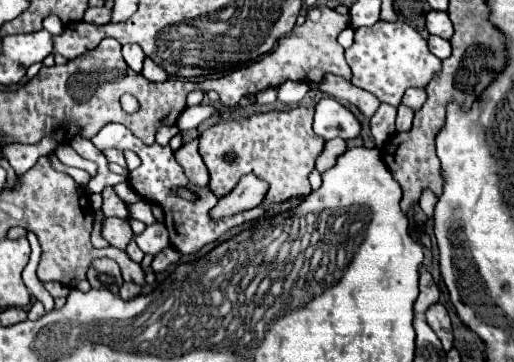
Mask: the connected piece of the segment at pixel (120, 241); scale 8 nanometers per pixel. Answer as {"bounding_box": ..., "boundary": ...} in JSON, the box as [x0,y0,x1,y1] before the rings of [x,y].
{"bounding_box":[101,219,133,249],"boundary":[[[103,219],[101,223],[101,237],[107,239],[113,247],[117,249],[125,249],[129,245],[129,241],[133,239],[133,231],[129,227],[129,223],[121,221],[121,219]]]}

